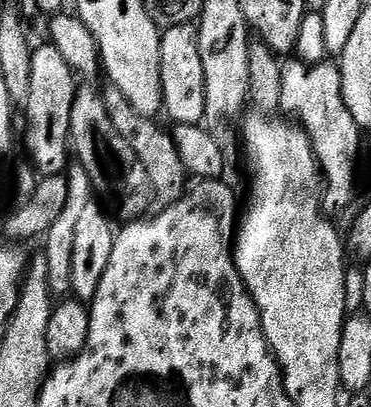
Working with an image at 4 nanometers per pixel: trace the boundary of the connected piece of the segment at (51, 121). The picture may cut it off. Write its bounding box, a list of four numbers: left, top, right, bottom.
[25,45,75,176]

